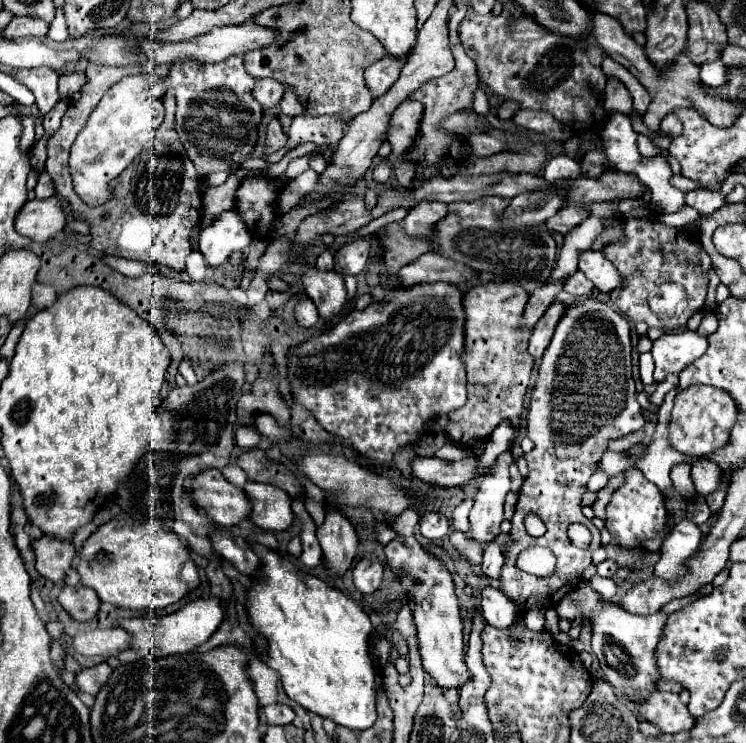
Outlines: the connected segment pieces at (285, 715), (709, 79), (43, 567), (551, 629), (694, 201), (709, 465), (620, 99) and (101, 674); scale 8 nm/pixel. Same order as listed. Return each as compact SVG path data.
M274 703L274 705L266 705L264 707L264 715L268 725L288 725L294 721L294 711L288 705L282 703Z
M716 59L712 63L702 63L700 65L700 79L706 85L722 85L726 79L726 71L728 71L728 67L720 59Z
M42 535L40 539L32 541L32 547L36 551L36 571L52 583L62 583L76 555L72 543L56 543L56 539Z
M548 609L548 611L546 611L546 631L548 631L554 639L558 639L558 635L562 633L562 631L560 631L560 617L558 617L558 613L556 613L554 609Z
M698 187L698 189L686 193L686 205L698 209L700 215L708 215L708 213L720 209L720 205L724 205L724 195L720 195L718 191Z
M696 461L692 465L692 481L694 481L696 493L706 497L720 483L720 467L716 467L716 463L712 461Z
M609 77L604 95L604 108L608 113L614 113L614 111L624 115L632 113L632 97L620 79Z
M100 663L100 665L94 665L90 669L82 669L76 675L76 687L80 691L98 695L98 691L108 683L110 673L112 673L112 667L108 663Z

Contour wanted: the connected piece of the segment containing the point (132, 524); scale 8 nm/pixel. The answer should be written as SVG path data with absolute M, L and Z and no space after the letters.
M112 519L104 523L84 541L82 561L76 569L82 585L94 589L102 601L134 611L164 609L200 587L198 567L188 545L158 521Z

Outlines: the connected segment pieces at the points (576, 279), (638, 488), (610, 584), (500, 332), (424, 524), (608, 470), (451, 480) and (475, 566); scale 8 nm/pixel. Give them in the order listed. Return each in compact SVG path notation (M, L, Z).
M576 271L574 275L570 275L564 281L564 291L568 291L574 297L582 297L582 295L588 295L592 291L592 283L584 277L582 271Z
M636 465L628 467L624 471L624 483L612 493L610 503L606 505L604 527L610 531L616 545L622 551L646 555L648 551L644 549L644 543L654 539L656 535L666 537L668 519L670 519L670 513L666 509L666 497L662 495L662 491L654 483L650 483Z
M596 575L596 577L590 579L590 583L592 583L592 587L594 587L604 599L612 599L612 597L616 595L618 585L616 585L616 581L610 579L610 577L600 577L600 575Z
M512 281L480 283L466 293L468 355L464 355L464 361L468 367L468 401L462 409L452 411L450 415L446 433L454 443L470 447L476 437L488 439L492 429L504 419L510 419L514 427L520 427L522 401L534 365L534 357L528 353L532 331L524 329L520 323L526 301L528 291Z
M428 511L422 515L420 533L432 541L444 539L450 533L450 521L446 515L440 515L438 511Z
M608 449L608 451L604 451L604 455L602 455L602 459L600 459L598 471L614 477L614 475L620 475L620 473L624 471L624 467L628 467L628 463L632 463L632 461L626 459L626 457L622 457L620 453Z
M416 455L410 461L412 475L438 487L458 487L470 481L478 473L476 459L466 461L444 461L438 457L420 457Z
M450 533L450 543L468 559L472 571L482 579L482 543L476 543L476 539L470 539L466 533Z

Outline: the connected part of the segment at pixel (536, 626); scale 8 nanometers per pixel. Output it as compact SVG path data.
M534 609L534 611L528 611L526 617L526 627L530 631L544 631L544 609Z

